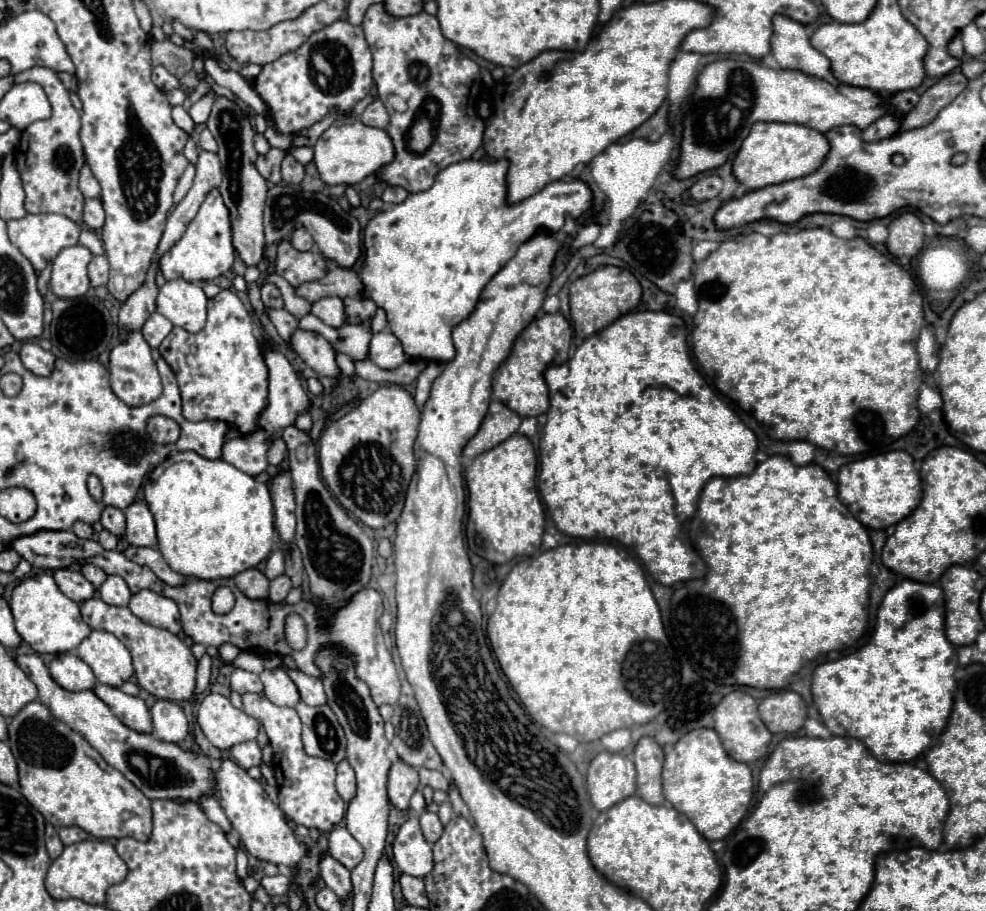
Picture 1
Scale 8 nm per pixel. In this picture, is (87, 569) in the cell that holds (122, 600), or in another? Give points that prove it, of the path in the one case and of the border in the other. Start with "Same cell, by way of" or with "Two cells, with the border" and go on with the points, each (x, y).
Two cells, with the border (97, 589), (106, 581), (107, 575)

